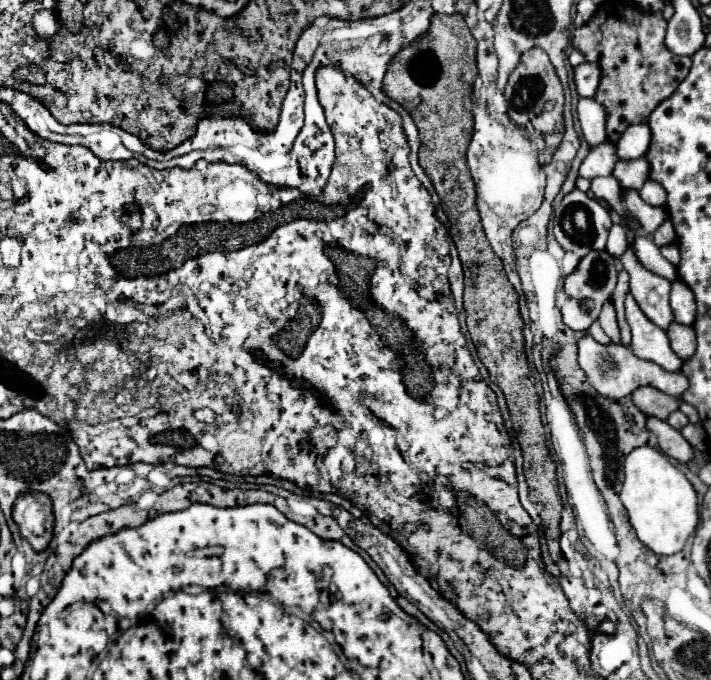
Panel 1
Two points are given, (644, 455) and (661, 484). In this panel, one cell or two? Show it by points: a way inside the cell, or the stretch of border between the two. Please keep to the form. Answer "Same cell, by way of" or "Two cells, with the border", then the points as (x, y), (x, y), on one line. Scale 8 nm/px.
Same cell, by way of (650, 470)

